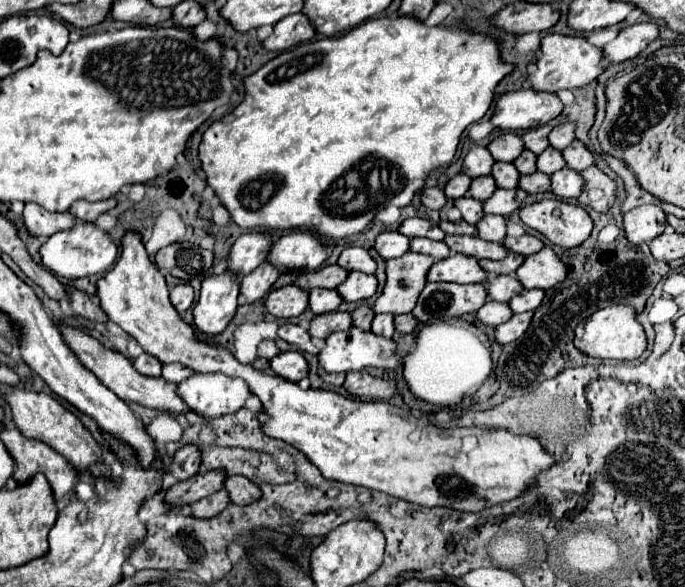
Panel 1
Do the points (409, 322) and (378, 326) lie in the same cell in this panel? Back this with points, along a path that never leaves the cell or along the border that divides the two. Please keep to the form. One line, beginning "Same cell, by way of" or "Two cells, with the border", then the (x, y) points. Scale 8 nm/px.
Two cells, with the border (394, 315), (394, 325), (395, 330), (397, 331), (397, 336)

